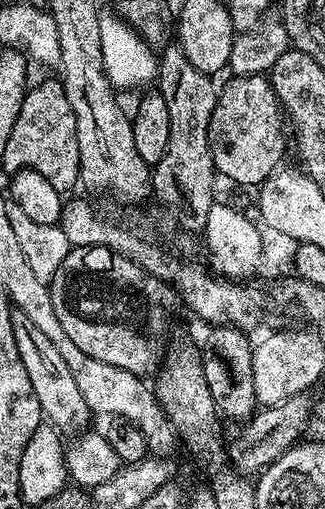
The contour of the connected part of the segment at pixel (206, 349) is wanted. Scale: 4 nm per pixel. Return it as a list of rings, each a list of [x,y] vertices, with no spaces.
[[[218,324],[199,343],[203,374],[207,378],[207,390],[215,402],[218,413],[229,420],[247,422],[258,407],[253,378],[253,344],[241,333],[242,329],[228,324]]]

